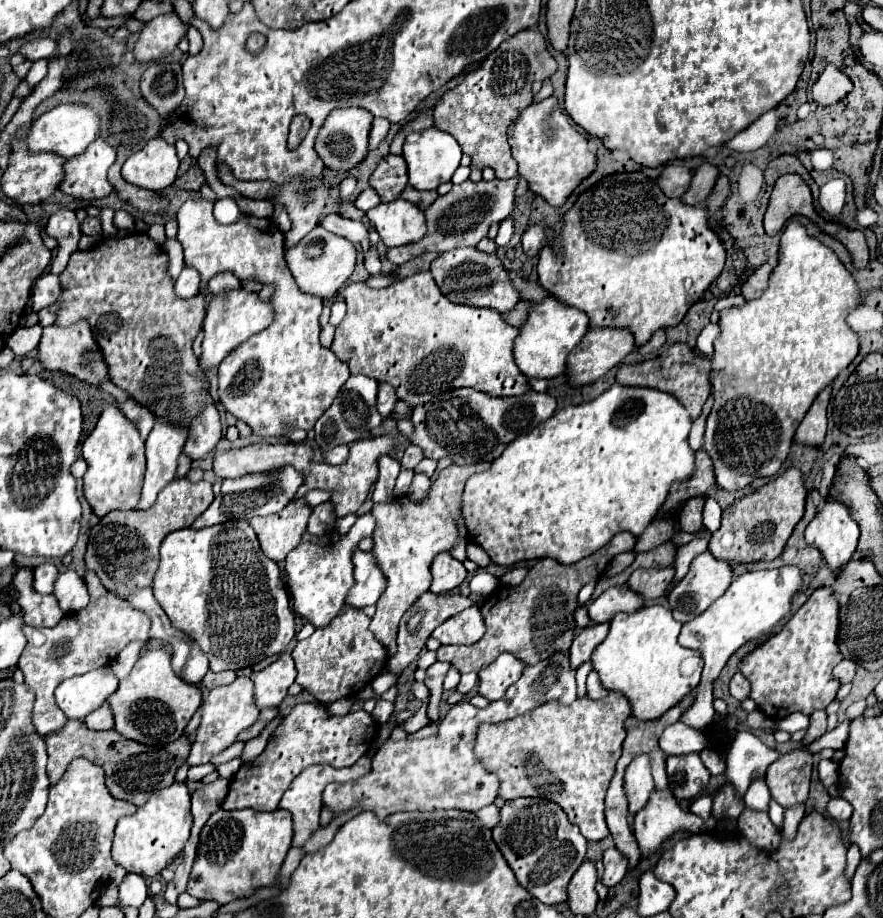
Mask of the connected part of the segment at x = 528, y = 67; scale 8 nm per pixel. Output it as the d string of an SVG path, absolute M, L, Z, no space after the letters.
M527 28L521 30L519 34L507 38L495 52L491 52L477 68L465 74L463 82L455 86L453 90L445 92L441 100L435 104L435 126L439 130L449 132L451 136L457 138L461 150L471 156L471 164L477 166L479 170L483 168L493 168L495 178L499 180L509 180L517 174L517 162L511 156L511 148L507 142L507 126L519 118L519 114L533 102L531 94L531 84L533 82L543 82L551 78L557 70L555 58L549 54L545 46L545 38L537 28Z

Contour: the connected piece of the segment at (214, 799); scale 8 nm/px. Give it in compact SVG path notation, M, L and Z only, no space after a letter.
M217 780L213 784L207 784L203 790L197 790L193 794L193 818L195 818L195 824L193 824L193 830L191 830L191 836L199 836L203 824L207 822L209 814L213 812L213 808L217 810L217 806L221 804L221 800L225 798L225 792L227 792L227 780Z

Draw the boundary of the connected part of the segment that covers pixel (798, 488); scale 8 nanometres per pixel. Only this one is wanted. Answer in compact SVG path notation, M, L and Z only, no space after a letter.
M787 468L781 476L767 482L759 490L747 494L745 498L733 502L723 510L723 524L713 532L709 540L709 552L717 560L727 562L757 562L757 560L775 560L783 548L791 530L799 522L805 510L805 484L801 470Z

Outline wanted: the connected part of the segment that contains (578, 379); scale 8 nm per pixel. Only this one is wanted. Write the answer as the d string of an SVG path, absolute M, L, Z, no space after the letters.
M593 328L585 334L585 338L577 344L577 348L567 358L567 380L571 388L579 388L595 382L607 370L617 366L631 350L635 350L635 340L627 330L609 330L609 328Z

